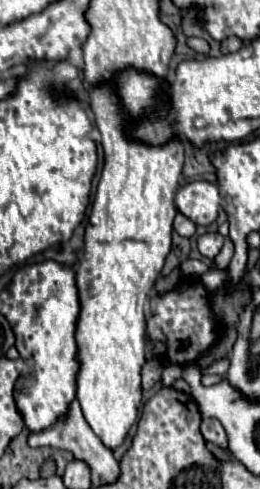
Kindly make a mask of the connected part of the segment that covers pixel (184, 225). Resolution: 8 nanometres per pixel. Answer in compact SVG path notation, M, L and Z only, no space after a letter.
M181 213L175 215L173 229L175 229L181 237L191 237L191 235L195 235L195 223L189 221L189 219L187 219L185 215L181 215Z

